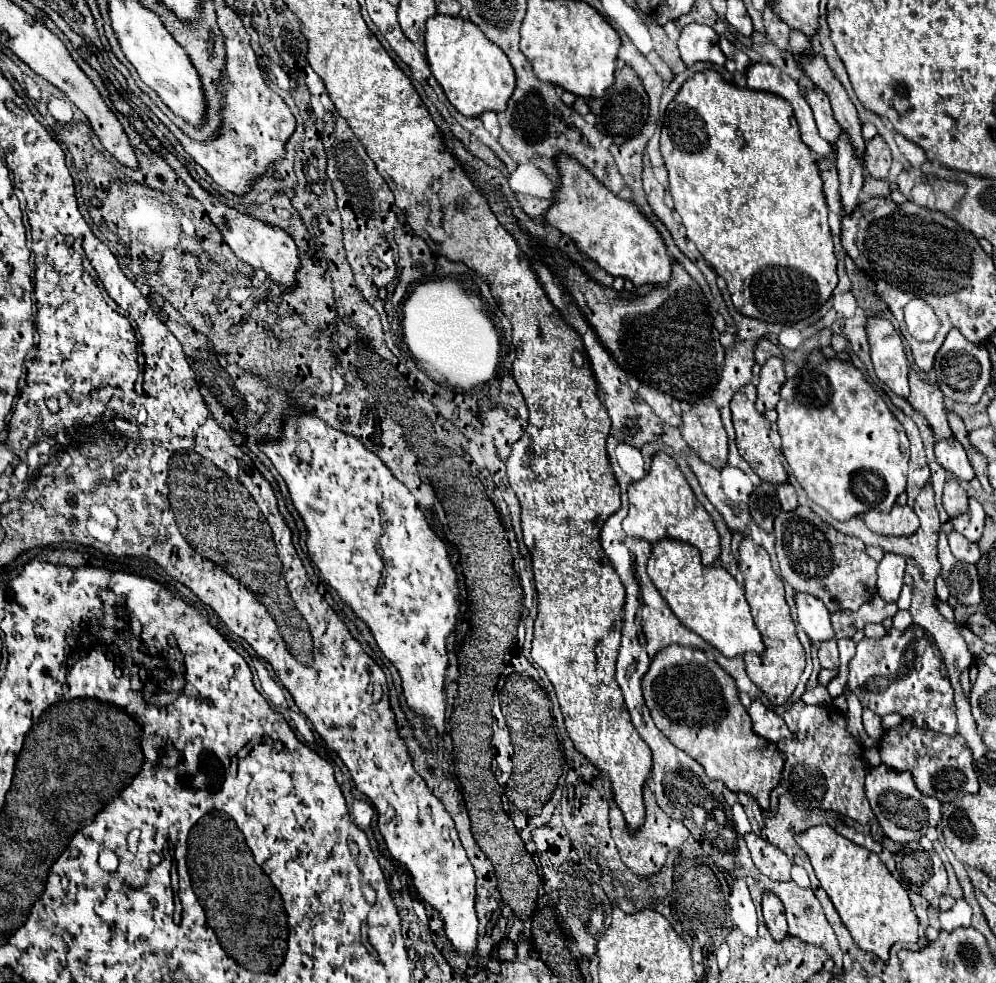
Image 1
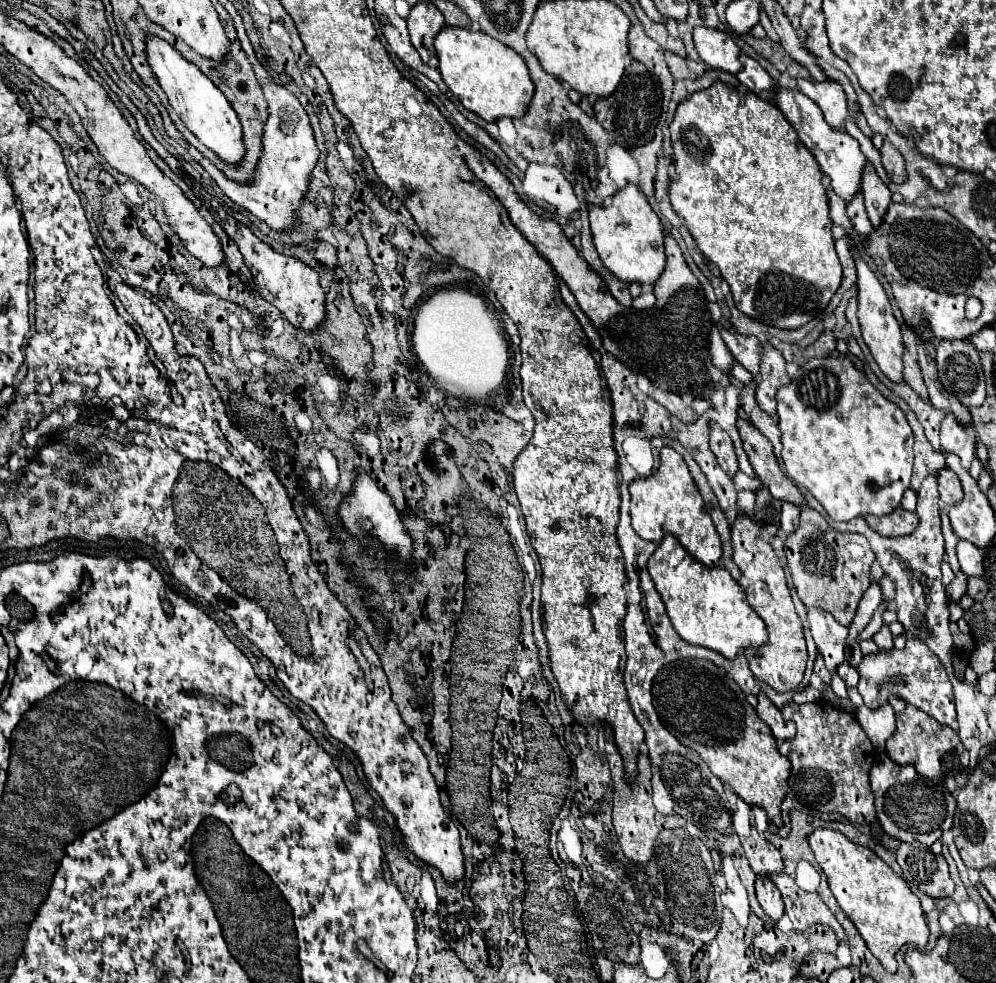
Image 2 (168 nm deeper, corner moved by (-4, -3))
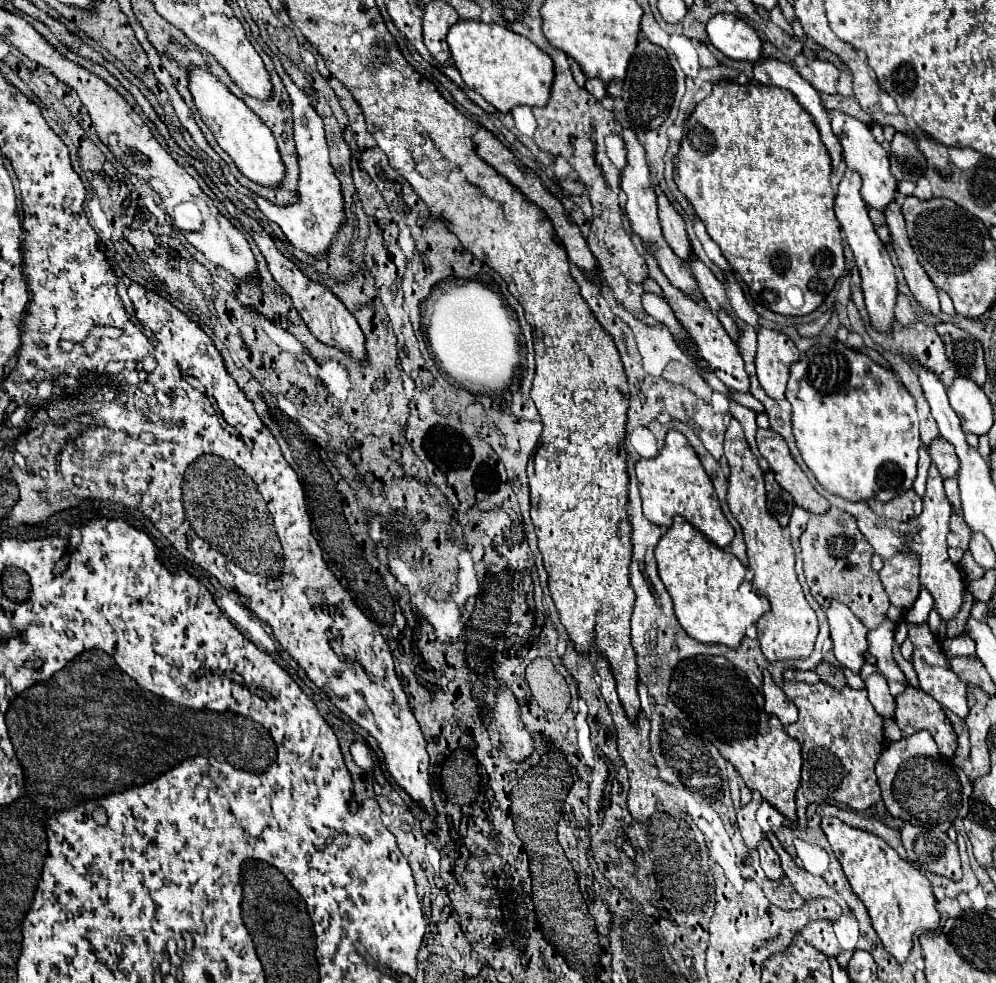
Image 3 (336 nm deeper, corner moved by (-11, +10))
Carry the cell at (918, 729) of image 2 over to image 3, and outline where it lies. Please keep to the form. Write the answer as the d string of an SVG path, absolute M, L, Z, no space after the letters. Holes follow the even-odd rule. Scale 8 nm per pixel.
M907 685L905 691L895 697L895 703L895 721L905 737L913 735L915 731L927 729L933 735L939 753L945 757L953 757L957 747L957 735L941 705L933 697L929 697L921 689L913 689L911 685Z

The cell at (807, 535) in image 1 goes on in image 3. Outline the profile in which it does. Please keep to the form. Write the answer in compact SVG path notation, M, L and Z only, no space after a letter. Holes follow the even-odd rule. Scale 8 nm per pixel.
M833 507L825 515L811 515L799 545L811 595L819 601L819 605L825 607L829 601L837 599L845 603L867 629L877 629L887 615L889 597L883 591L879 575L871 569L873 549L865 537L861 537L853 517Z

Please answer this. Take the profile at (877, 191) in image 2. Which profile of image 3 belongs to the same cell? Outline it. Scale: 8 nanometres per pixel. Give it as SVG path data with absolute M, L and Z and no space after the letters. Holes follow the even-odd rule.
M895 203L891 205L891 209L885 211L885 219L893 237L893 249L899 257L899 265L903 269L903 275L907 279L907 285L911 289L911 293L917 297L917 301L933 315L939 315L939 297L935 291L935 285L931 283L931 279L927 277L925 269L919 265L917 255L909 243L907 231L905 231L905 221L901 215L901 207Z

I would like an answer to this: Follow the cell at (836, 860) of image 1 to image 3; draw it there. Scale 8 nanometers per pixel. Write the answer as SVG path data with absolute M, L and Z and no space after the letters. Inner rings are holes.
M823 817L821 827L853 887L855 895L867 907L871 925L883 941L885 949L903 963L913 945L913 933L917 929L935 931L939 927L939 913L935 909L935 895L929 879L901 859L883 839L869 831L861 831L845 825L835 817Z

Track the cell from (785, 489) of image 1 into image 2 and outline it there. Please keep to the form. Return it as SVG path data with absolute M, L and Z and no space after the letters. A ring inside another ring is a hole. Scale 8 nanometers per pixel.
M782 502L782 530L786 534L796 530L798 516L800 516L800 508L798 506L794 506L792 502Z

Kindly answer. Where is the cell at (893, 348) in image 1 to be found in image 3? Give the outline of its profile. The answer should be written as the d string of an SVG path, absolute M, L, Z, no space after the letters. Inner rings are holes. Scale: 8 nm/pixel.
M847 169L839 189L837 189L837 197L835 197L835 213L837 219L841 223L841 229L845 231L845 237L853 249L855 255L855 263L859 267L861 273L861 287L865 293L865 305L871 317L871 325L881 331L881 333L889 333L893 321L895 321L895 299L897 299L897 279L893 273L893 263L889 259L889 253L885 249L885 245L881 243L881 239L875 233L875 227L867 215L867 205L861 197L861 175L857 175L855 171Z

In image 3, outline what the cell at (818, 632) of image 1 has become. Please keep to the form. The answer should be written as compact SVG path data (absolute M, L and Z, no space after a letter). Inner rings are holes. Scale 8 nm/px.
M833 601L831 607L825 611L825 615L831 627L833 651L835 651L837 661L843 667L851 669L853 673L859 673L865 663L865 653L869 651L867 629L839 601Z

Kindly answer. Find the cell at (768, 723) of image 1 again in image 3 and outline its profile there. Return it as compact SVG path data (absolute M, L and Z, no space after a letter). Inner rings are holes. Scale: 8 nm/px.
M763 671L763 695L765 695L765 711L777 717L785 727L797 721L797 707L783 693L783 689L771 679L769 671Z

